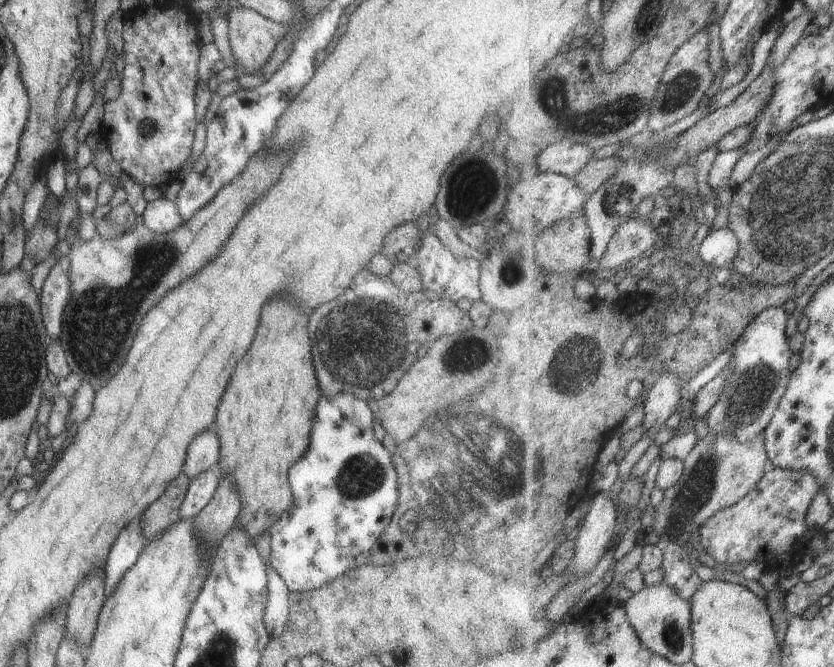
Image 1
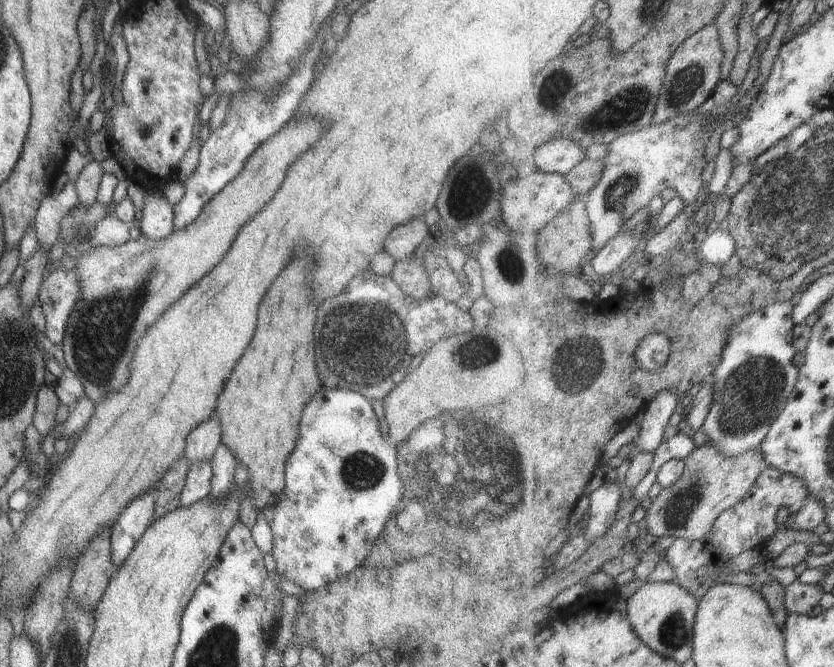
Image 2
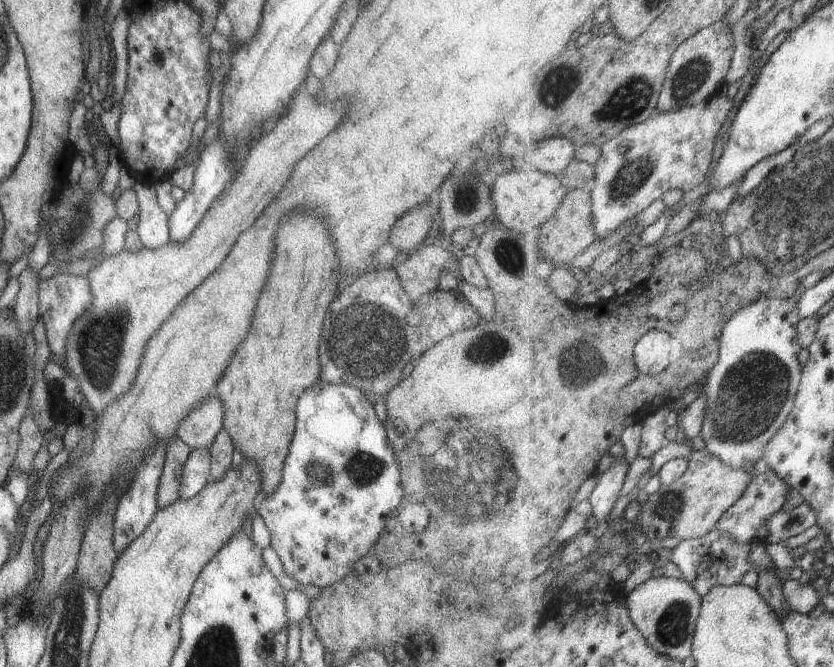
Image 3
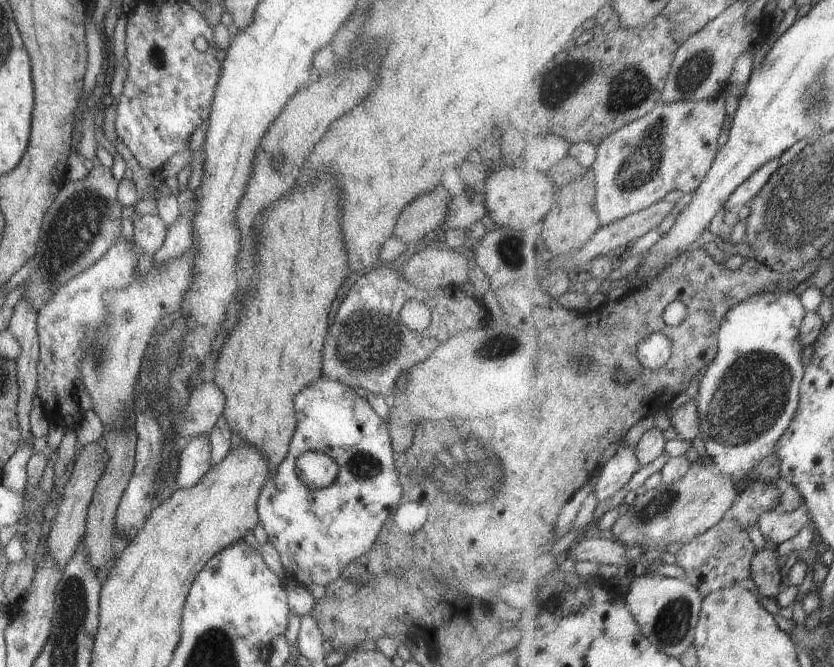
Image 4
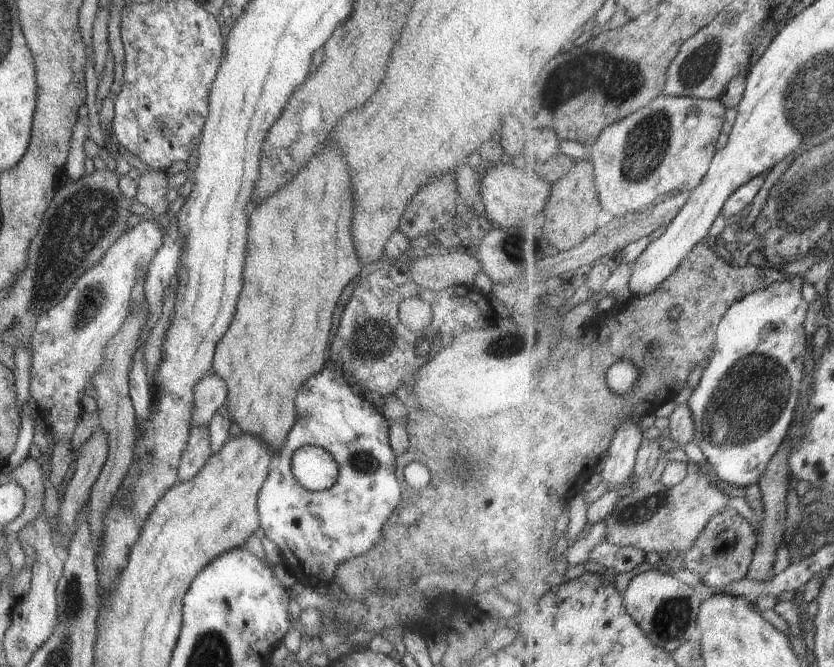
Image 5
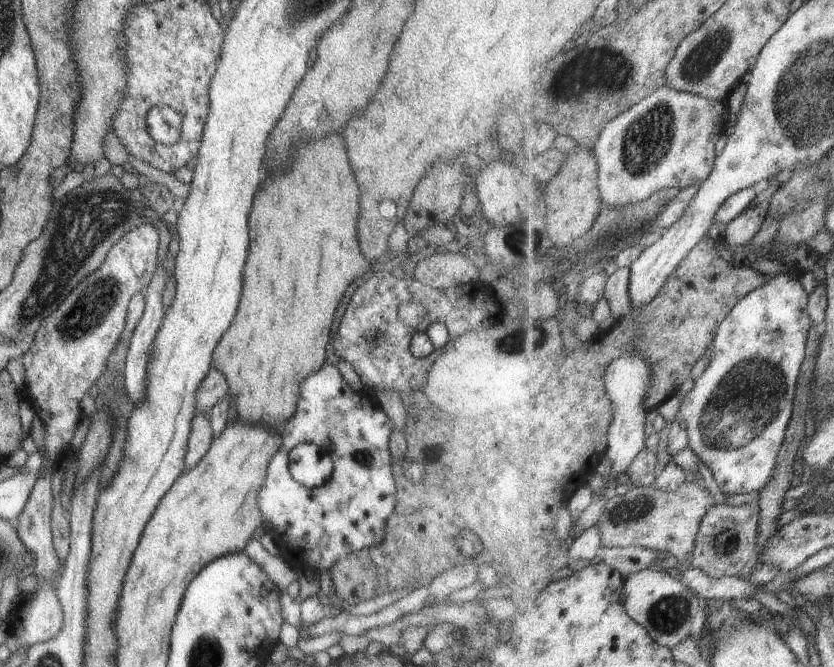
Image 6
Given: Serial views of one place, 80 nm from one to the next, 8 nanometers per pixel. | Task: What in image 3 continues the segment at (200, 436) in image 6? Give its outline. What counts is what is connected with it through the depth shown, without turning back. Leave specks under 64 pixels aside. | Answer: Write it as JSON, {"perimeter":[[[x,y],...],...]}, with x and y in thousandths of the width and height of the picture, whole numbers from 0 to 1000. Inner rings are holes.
{"perimeter":[[[246,670],[229,673],[216,709],[215,745],[227,747],[239,738],[241,730],[253,720],[252,678],[249,673]]]}

